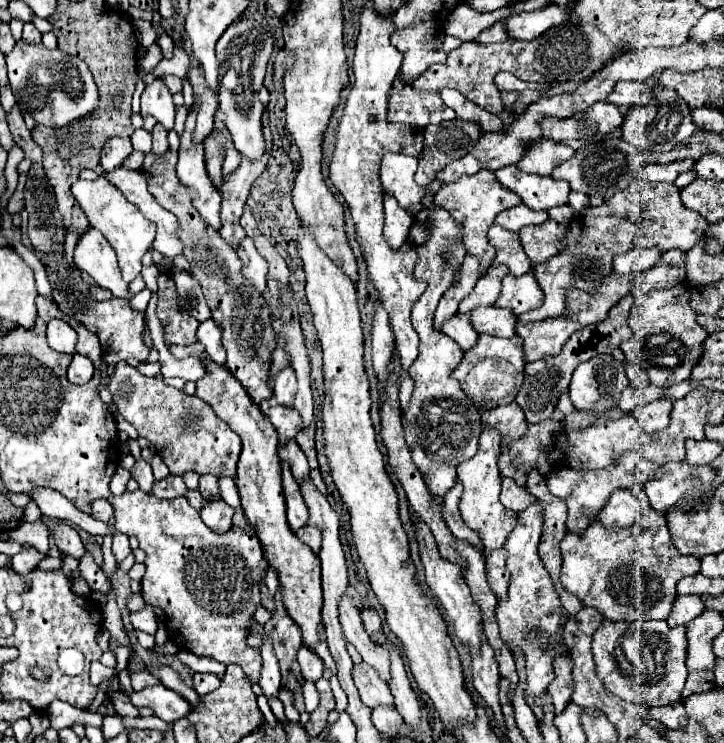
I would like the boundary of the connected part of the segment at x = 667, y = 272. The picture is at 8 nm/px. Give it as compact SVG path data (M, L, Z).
M668 250L660 256L660 262L650 268L646 274L638 276L638 292L650 292L650 290L662 290L672 288L686 282L684 274L684 252Z

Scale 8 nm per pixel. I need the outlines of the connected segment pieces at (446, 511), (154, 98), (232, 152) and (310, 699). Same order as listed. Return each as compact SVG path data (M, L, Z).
M456 480L456 484L452 486L452 492L448 492L440 504L442 508L442 520L448 524L450 532L454 534L454 538L460 538L460 540L468 540L468 542L474 542L480 550L482 550L482 544L480 544L480 538L476 536L476 532L472 532L460 512L458 512L458 500L460 500L460 494L462 494L462 484L460 480Z
M156 78L152 84L146 86L142 94L142 116L154 116L166 130L172 130L176 104L172 102L172 92L164 84L162 78Z
M226 144L226 160L224 160L224 176L228 176L238 164L240 164L240 152L234 148L234 144Z
M305 681L302 686L305 711L311 714L319 704L319 696L313 682Z

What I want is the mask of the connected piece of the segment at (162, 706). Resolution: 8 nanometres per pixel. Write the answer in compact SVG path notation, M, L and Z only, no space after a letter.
M162 684L148 686L140 692L130 692L128 698L136 708L144 706L152 708L154 714L164 722L176 722L180 718L186 718L190 712L188 700L184 700L180 694L172 692L170 688L164 688Z

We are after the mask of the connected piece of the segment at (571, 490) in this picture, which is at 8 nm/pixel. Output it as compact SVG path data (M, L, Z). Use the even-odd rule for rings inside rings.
M630 452L626 456L622 456L620 460L616 460L616 464L610 464L608 468L602 470L572 470L572 468L554 468L548 474L548 488L554 496L562 498L568 506L568 530L570 532L578 532L584 530L590 520L598 514L598 510L604 508L604 504L608 502L610 494L618 488L632 488L636 484L646 484L654 472L660 466L646 462L644 458L640 458L636 452Z

